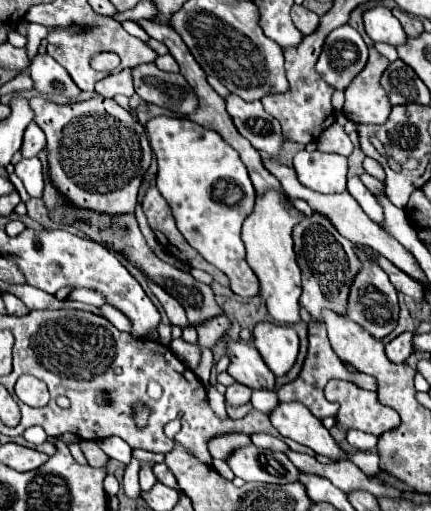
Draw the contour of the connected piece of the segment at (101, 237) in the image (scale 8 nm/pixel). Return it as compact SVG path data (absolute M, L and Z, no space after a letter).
M43 149L39 155L37 155L43 163L43 175L47 179L47 187L43 189L43 203L49 211L49 217L51 221L55 223L63 223L63 225L71 225L75 229L81 229L87 239L111 249L113 253L121 255L127 263L131 263L133 267L137 267L147 279L151 279L153 283L157 283L159 287L167 289L169 295L173 295L187 311L187 317L189 321L195 325L195 323L201 323L209 317L215 317L215 315L221 315L223 311L219 309L219 305L215 303L215 297L213 297L213 291L209 285L197 281L191 277L191 273L185 273L165 261L161 261L153 251L151 247L145 243L139 227L137 227L137 219L135 215L91 215L91 211L75 211L75 207L67 207L67 203L63 203L63 197L59 193L55 193L55 185L51 183L51 177L49 177L49 167L47 167L47 149Z

